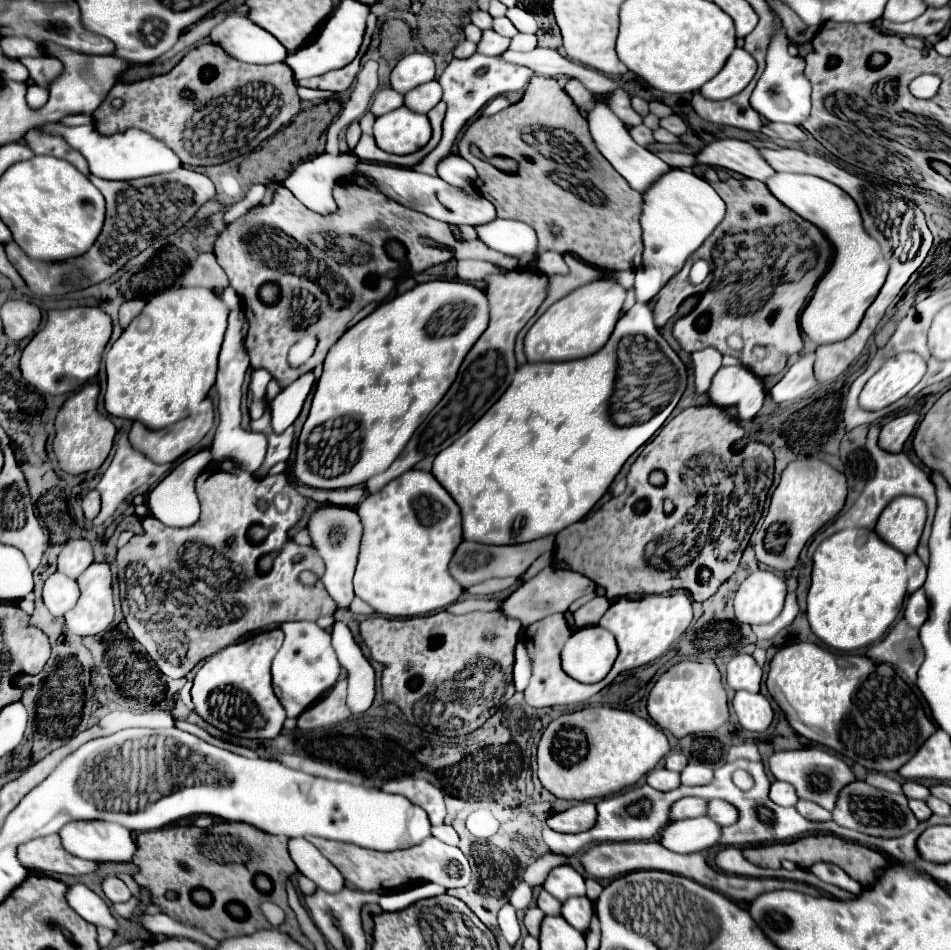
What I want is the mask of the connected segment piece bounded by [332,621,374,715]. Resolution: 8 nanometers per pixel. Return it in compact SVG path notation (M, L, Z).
M342 621L332 627L332 647L340 665L348 671L348 707L354 715L364 713L374 699L374 669Z

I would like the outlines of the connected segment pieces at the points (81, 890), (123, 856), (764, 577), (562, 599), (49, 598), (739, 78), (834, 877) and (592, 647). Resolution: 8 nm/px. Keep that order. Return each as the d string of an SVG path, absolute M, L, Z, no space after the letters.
M86 885L70 887L66 893L66 901L82 919L90 921L92 925L104 925L116 931L116 919L112 917L108 905Z
M72 821L60 829L62 845L68 853L92 861L130 861L134 855L132 833L106 821Z
M756 571L740 585L734 597L734 611L740 623L762 625L774 621L784 607L786 583L772 571Z
M546 567L542 569L536 577L532 577L530 581L522 583L514 593L510 593L510 597L506 597L502 603L500 603L500 611L506 615L506 617L512 617L512 619L518 619L524 627L552 615L552 613L566 613L570 603L576 601L578 597L594 591L596 585L580 575L580 573L574 573L574 571L564 571L564 569L552 569L552 567Z
M58 571L50 575L44 583L44 603L54 617L60 617L68 609L72 609L72 605L76 605L78 601L78 595L80 591L76 581Z
M734 49L726 65L716 77L700 87L700 95L708 99L728 99L740 93L756 73L756 61L744 49Z
M816 863L816 865L810 867L810 871L812 871L816 877L820 877L822 881L832 883L832 885L836 885L836 887L842 887L842 889L854 893L854 895L862 891L862 885L860 885L858 881L854 881L852 877L848 877L840 867L836 867L836 865L832 865L832 863Z
M600 625L578 629L562 649L562 669L580 683L602 681L618 655L614 635Z

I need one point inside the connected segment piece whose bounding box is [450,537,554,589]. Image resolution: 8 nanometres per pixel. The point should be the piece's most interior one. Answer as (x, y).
(472, 563)

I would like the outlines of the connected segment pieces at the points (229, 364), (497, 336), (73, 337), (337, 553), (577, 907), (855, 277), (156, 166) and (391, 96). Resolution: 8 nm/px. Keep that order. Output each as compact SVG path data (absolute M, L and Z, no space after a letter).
M234 309L228 317L228 329L226 329L226 337L222 343L222 351L220 351L220 363L218 363L218 379L216 379L216 389L220 395L218 401L218 413L220 413L220 423L210 447L212 459L220 461L220 459L231 460L238 467L242 467L244 471L255 473L258 467L262 465L262 459L266 454L267 438L262 433L254 433L254 431L244 431L240 421L242 421L242 413L240 413L240 385L244 381L246 369L250 367L250 357L246 353L244 347L244 337L248 331L248 321L242 313L242 309Z
M512 269L502 273L492 273L484 277L486 281L486 297L490 303L490 325L468 351L460 373L442 401L432 409L432 413L424 419L424 423L414 431L412 439L408 441L406 449L400 457L380 475L374 475L366 481L368 493L378 493L388 481L400 477L408 469L412 469L418 461L428 455L438 455L442 449L452 445L460 435L464 435L484 411L488 411L500 395L512 383L516 373L516 359L514 359L514 341L520 329L528 323L528 319L538 311L548 295L548 277L536 269Z
M72 307L48 311L48 321L26 345L20 359L22 377L40 393L64 395L72 393L100 369L102 351L112 335L112 321L100 307Z
M324 505L316 507L310 513L308 525L306 525L312 547L322 557L326 565L326 573L322 577L324 587L328 589L330 597L338 603L338 607L348 607L352 601L352 575L356 569L356 557L360 555L360 537L364 527L360 525L360 515L356 515L354 507L342 507L342 505Z
M572 897L562 905L562 917L580 933L588 931L592 915L594 915L594 905L588 897Z
M774 173L772 177L768 177L766 187L788 209L814 223L834 245L832 265L828 273L818 281L816 291L800 317L802 331L816 345L836 343L850 337L858 329L866 309L876 299L888 275L888 263L882 255L878 241L864 231L856 203L838 185L830 185L828 181L814 175Z
M48 123L48 125L42 125L42 129L46 129L48 133L62 135L74 149L78 149L86 157L90 165L90 173L102 179L128 181L128 179L138 179L138 177L148 177L158 173L170 173L180 167L178 155L166 143L162 143L160 139L140 129L128 129L116 135L102 135L96 131L92 123L82 127L64 127L62 123Z
M388 87L388 89L380 89L380 91L374 95L374 101L372 101L370 111L372 111L376 117L380 117L380 115L384 115L384 113L388 113L388 111L398 109L400 105L404 105L404 95L396 93L394 89Z

